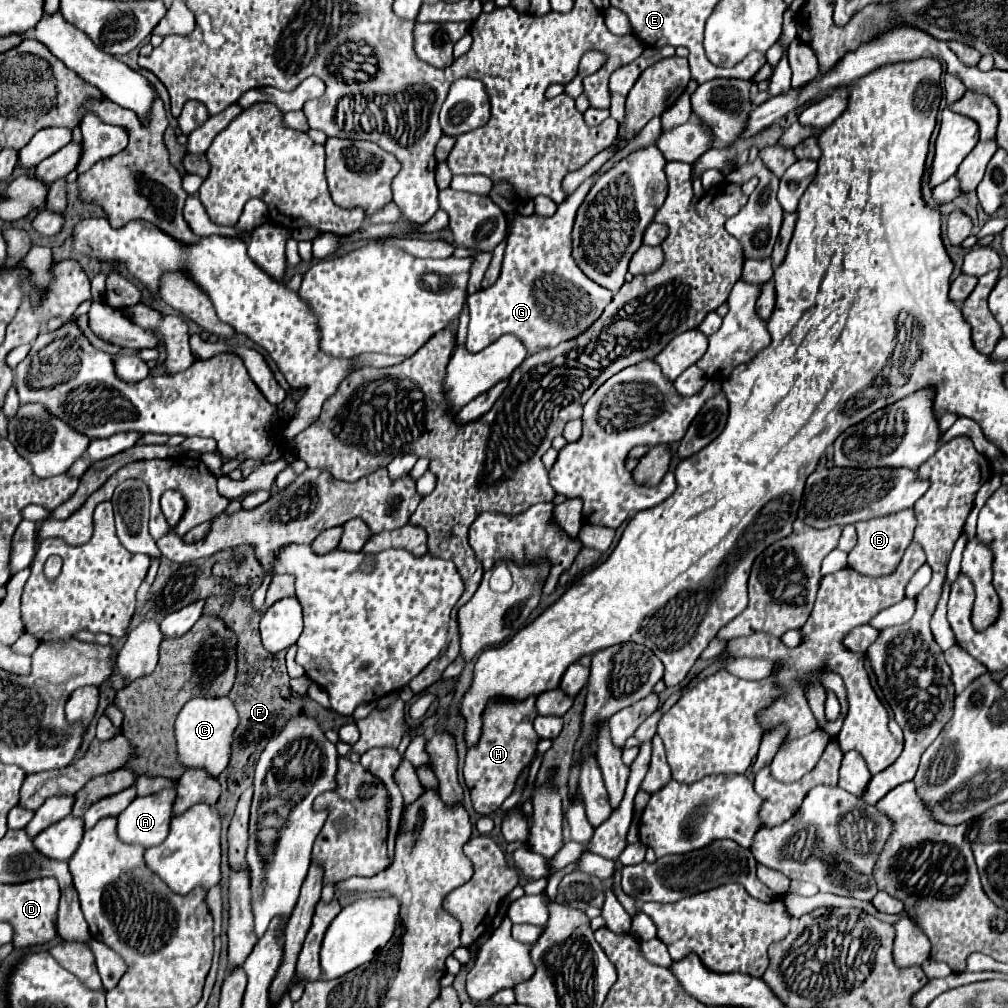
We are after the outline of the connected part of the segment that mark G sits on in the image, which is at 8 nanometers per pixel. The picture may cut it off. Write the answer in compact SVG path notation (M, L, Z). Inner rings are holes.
M587 178L549 218L513 214L511 232L507 236L507 248L503 268L497 282L485 290L469 294L469 328L465 348L479 352L503 334L517 336L527 356L533 356L545 348L559 346L561 340L577 338L589 330L589 324L601 318L605 306L611 302L613 292L593 284L571 258L571 228L575 212L587 196L593 178Z

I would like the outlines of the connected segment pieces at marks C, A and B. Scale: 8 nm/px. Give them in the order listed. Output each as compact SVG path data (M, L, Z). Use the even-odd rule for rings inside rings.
M223 696L223 698L193 698L189 700L183 710L177 716L175 722L175 742L177 742L177 758L185 768L197 768L201 766L201 770L209 770L209 774L219 776L225 766L229 764L229 754L231 754L231 740L233 740L233 730L237 726L237 710L235 704Z
M161 790L149 796L137 796L125 812L117 816L117 834L125 844L141 844L145 850L159 846L171 820L175 790Z
M913 508L903 510L899 514L891 514L891 516L883 516L883 518L873 518L867 522L857 522L857 546L849 552L849 568L871 576L871 578L879 578L885 574L893 574L893 570L897 570L897 564L901 562L901 554L905 552L905 548L909 546L911 538L913 538L913 530L915 530L915 514Z

